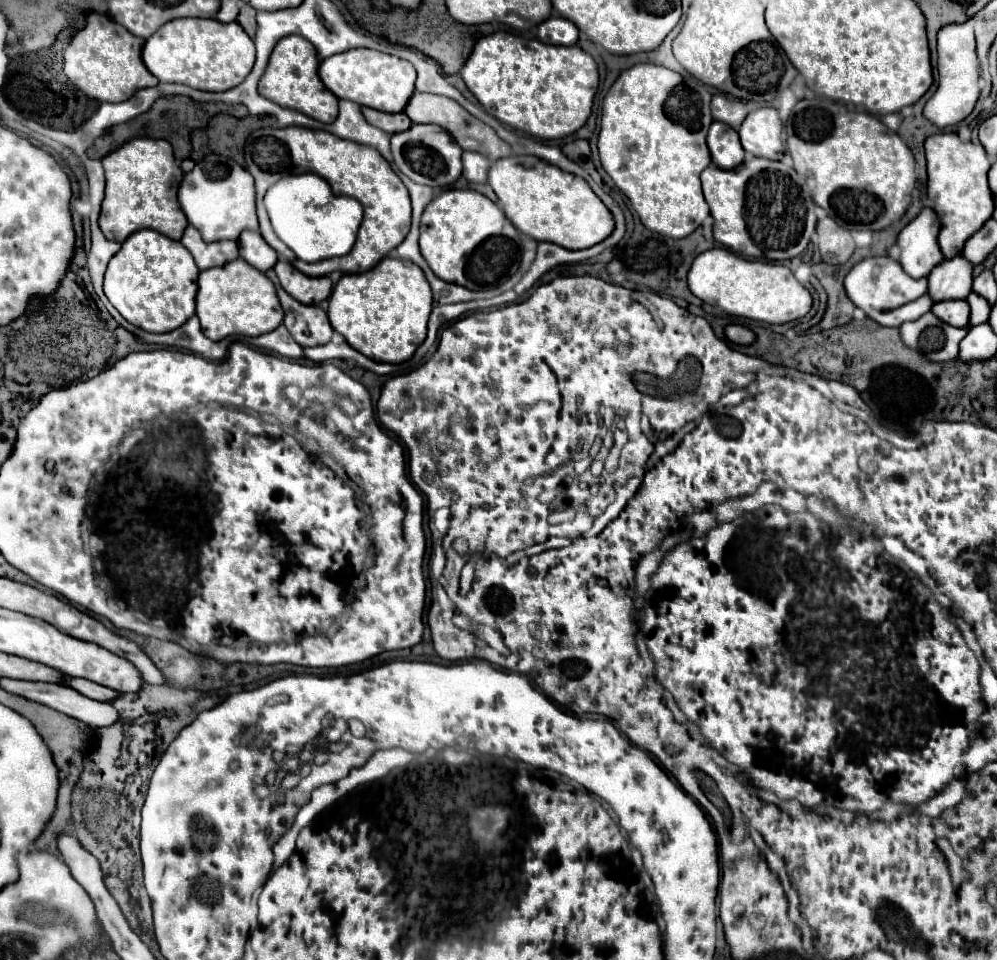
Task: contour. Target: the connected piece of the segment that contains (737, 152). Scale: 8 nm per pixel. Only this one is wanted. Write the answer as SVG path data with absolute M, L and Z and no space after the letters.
M713 121L709 135L707 135L707 145L711 151L711 159L717 167L731 169L743 163L745 151L739 141L739 133L733 127L727 127L721 121Z

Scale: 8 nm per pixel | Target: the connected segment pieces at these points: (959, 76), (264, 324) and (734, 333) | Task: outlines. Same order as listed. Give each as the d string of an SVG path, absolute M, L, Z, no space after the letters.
M973 19L965 23L945 25L937 33L937 51L939 51L939 87L935 95L925 105L925 117L937 127L947 127L963 121L975 107L979 99L977 85L977 55L975 55L975 37L973 37Z
M235 259L223 267L199 273L197 317L201 319L203 333L213 341L221 341L229 335L259 337L277 329L283 321L283 309L273 283L245 259Z
M729 325L725 329L725 335L729 337L729 341L739 345L751 345L755 341L755 333L743 325Z

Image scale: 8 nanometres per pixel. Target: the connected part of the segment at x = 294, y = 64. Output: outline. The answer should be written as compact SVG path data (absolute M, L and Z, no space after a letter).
M299 35L283 37L275 45L269 65L259 81L259 95L281 107L295 109L321 123L333 123L337 119L337 97L331 91L327 91L327 87L321 83L317 67L319 67L317 51L315 47L311 47L311 43L307 43L307 39Z

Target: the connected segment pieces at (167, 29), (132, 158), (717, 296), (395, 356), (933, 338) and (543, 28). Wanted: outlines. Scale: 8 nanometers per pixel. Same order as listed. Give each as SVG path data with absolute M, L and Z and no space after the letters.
M211 17L173 19L145 41L143 63L163 83L181 83L201 91L227 91L253 69L255 45L239 23L219 23Z
M131 139L103 157L101 163L107 185L99 227L109 241L123 243L131 233L141 229L159 231L169 239L179 239L179 235L183 235L187 219L183 219L183 211L179 211L179 203L175 199L183 171L173 157L173 147L165 139Z
M723 247L709 249L695 257L689 271L689 289L709 305L721 307L735 317L747 317L763 323L787 323L809 313L811 293L779 263L749 261Z
M385 257L377 267L359 273L359 275L343 275L339 283L335 285L331 297L329 297L329 321L337 333L345 337L345 341L363 353L365 357L381 363L403 363L409 361L415 353L415 349L423 343L427 335L427 321L431 313L431 287L419 267L411 261L403 259L391 259Z
M925 313L917 321L901 325L903 343L917 349L931 361L949 361L959 353L959 341L967 335L967 329L943 323L933 313Z
M549 17L537 27L537 39L547 45L575 45L579 29L563 17Z

